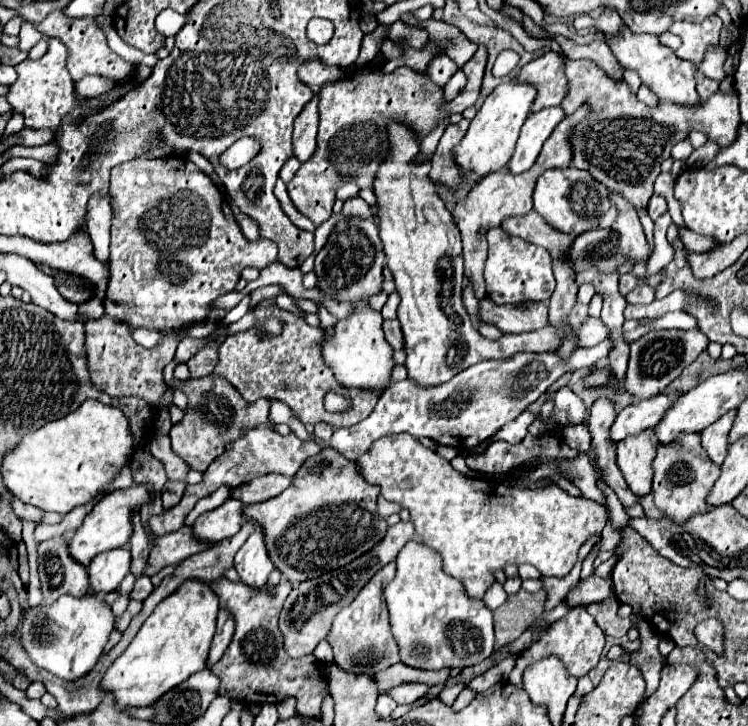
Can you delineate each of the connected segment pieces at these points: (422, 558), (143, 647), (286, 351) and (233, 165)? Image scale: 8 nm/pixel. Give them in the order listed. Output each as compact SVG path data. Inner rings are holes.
M407 541L397 555L397 575L383 591L393 635L401 649L401 661L417 669L441 669L441 667L465 667L481 663L493 653L493 611L483 601L471 601L465 597L461 581L443 573L441 557L437 551L425 547L419 541Z
M201 579L183 581L183 585L165 597L155 611L147 617L135 639L107 669L101 687L109 689L121 709L149 707L161 693L189 679L193 673L207 667L209 647L213 643L219 613L219 597L211 591L209 583Z
M261 303L261 305L257 305L255 311L257 311L259 319L265 319L269 315L277 315L277 317L285 319L285 323L287 323L285 331L277 337L271 337L265 331L249 329L247 333L237 333L233 337L227 337L219 349L219 363L217 363L217 369L213 371L215 375L221 375L231 385L235 385L249 403L253 403L259 397L285 401L295 411L295 415L301 419L301 423L305 423L305 425L307 423L315 425L315 423L323 421L333 427L349 427L349 425L359 423L373 411L373 405L377 403L377 399L381 395L379 391L347 389L341 383L337 383L333 377L333 371L329 367L325 367L321 349L319 349L319 341L325 335L321 327L309 327L305 321L297 319L291 313L281 311L273 303ZM327 391L345 395L347 401L351 403L349 409L345 413L329 413L323 405Z
M243 137L239 141L235 141L225 153L221 153L221 165L227 169L237 169L241 165L245 165L249 159L253 159L257 155L259 143L253 137Z

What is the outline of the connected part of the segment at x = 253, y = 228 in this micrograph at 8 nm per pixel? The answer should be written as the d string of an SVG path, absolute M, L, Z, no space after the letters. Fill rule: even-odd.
M246 217L239 222L239 226L247 239L254 241L259 238L259 227L255 220Z

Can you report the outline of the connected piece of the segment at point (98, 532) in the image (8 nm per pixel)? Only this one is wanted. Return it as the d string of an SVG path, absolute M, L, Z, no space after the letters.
M133 483L127 489L115 489L103 495L103 499L95 503L93 511L85 517L83 525L75 531L75 535L69 541L69 553L73 553L73 559L87 567L95 555L127 545L133 535L133 521L131 521L133 513L151 501L153 501L153 493L147 483Z

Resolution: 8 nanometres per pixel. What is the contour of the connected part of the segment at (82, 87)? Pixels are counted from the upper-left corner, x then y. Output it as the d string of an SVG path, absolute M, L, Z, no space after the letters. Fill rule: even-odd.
M87 75L83 77L81 81L77 81L77 95L79 97L97 97L97 95L103 95L107 93L109 89L113 89L115 85L105 79L105 77L99 77L99 75Z

